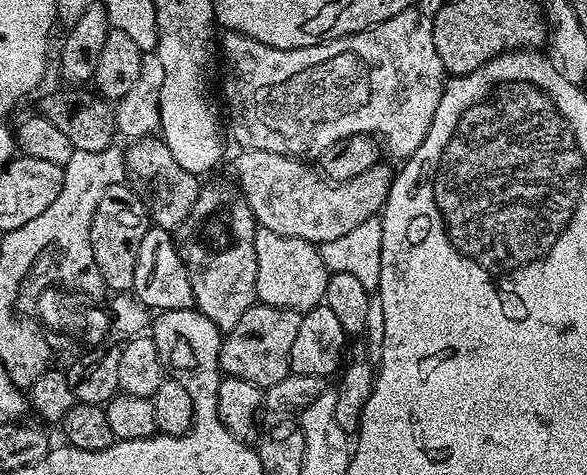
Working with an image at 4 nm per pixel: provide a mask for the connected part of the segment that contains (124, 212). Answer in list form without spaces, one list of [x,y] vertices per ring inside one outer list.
[[[127,182],[110,185],[106,193],[102,193],[102,201],[98,201],[98,209],[94,209],[94,217],[90,221],[90,245],[94,249],[94,265],[98,265],[98,273],[109,292],[131,292],[134,285],[134,265],[138,265],[138,249],[142,246],[142,237],[146,237],[149,226],[146,204]]]

